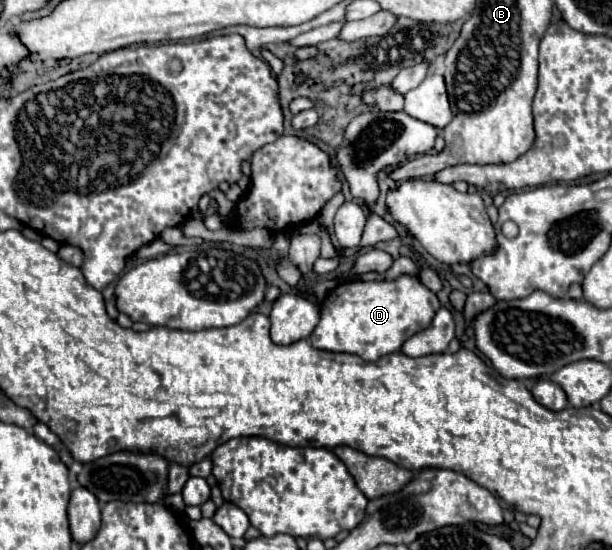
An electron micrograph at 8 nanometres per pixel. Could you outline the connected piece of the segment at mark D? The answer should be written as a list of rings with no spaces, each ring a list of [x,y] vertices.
[[[400,276],[394,282],[362,282],[362,280],[348,280],[336,286],[326,300],[322,302],[322,316],[318,326],[314,328],[310,340],[314,348],[320,350],[330,350],[330,352],[348,352],[356,354],[366,362],[374,362],[380,356],[392,354],[402,348],[402,344],[414,336],[414,332],[420,332],[430,326],[436,310],[440,308],[440,302],[434,292],[430,292],[418,278],[410,276]]]

